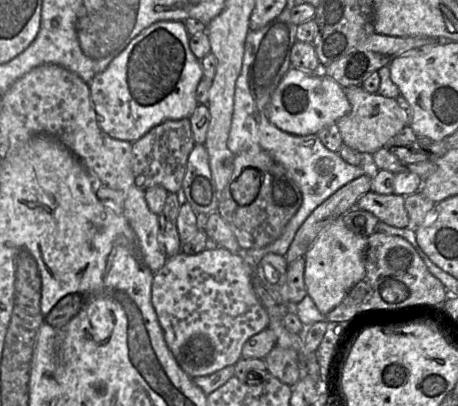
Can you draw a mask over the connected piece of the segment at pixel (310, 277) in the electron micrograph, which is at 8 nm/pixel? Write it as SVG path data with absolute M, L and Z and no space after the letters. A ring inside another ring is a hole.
M342 217L328 224L319 233L304 256L304 282L308 296L314 301L322 315L328 314L337 307L349 291L365 277L367 248L367 238L349 230Z

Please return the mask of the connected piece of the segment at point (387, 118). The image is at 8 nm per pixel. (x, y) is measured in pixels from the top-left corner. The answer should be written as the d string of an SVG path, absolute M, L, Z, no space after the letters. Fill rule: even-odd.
M361 85L347 87L344 92L351 105L351 110L335 124L341 134L343 144L351 149L360 153L373 154L385 147L387 141L407 125L406 115L396 99L369 93Z

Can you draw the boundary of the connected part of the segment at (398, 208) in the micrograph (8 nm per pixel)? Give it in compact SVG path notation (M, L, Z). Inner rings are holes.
M369 191L358 199L355 208L372 213L379 221L389 226L406 228L409 227L410 219L405 208L405 197L396 194L381 195Z

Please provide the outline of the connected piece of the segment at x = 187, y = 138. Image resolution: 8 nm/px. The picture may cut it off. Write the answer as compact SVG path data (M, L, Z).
M189 118L168 120L153 127L132 143L131 167L136 185L142 189L162 186L169 193L181 194L188 157L194 145Z

